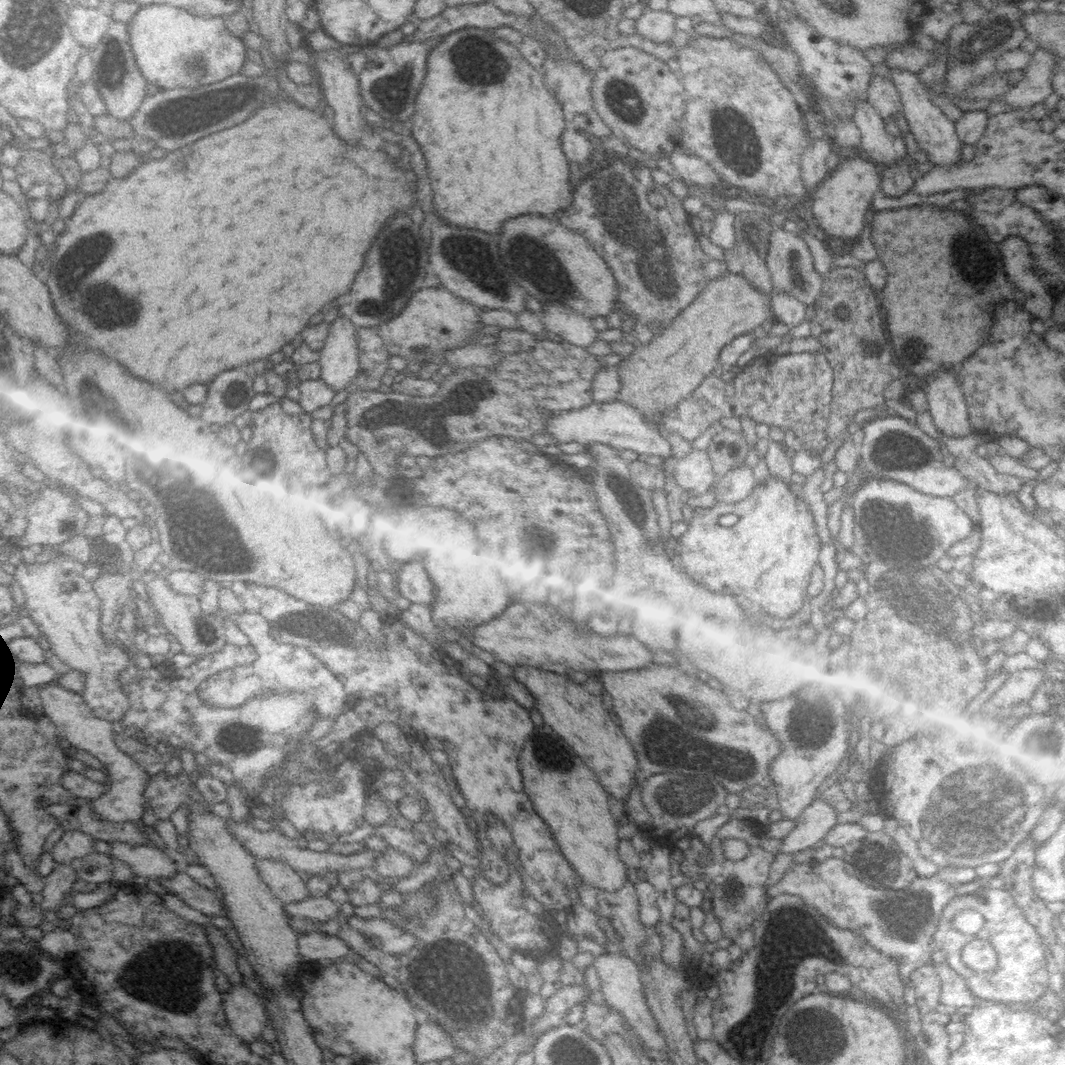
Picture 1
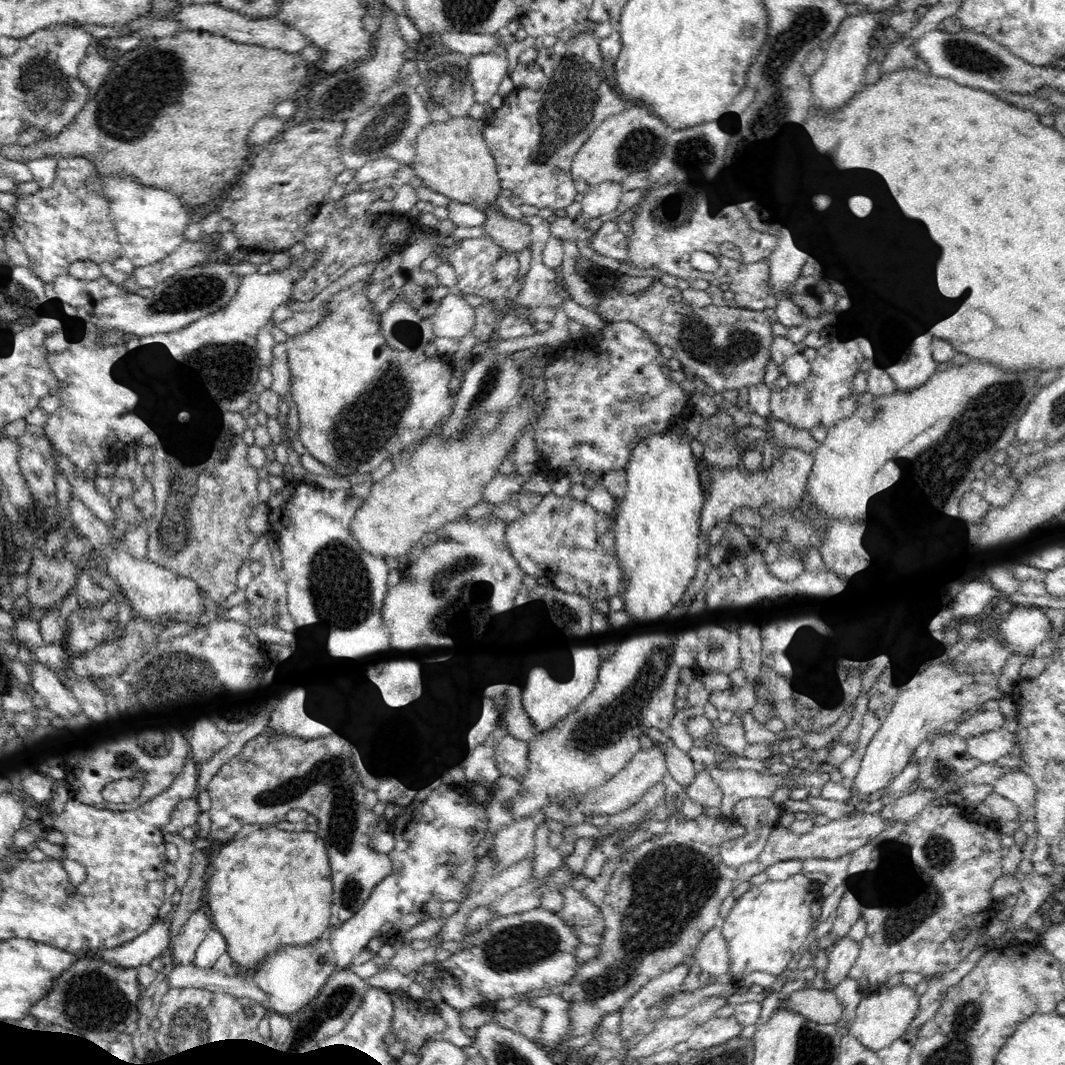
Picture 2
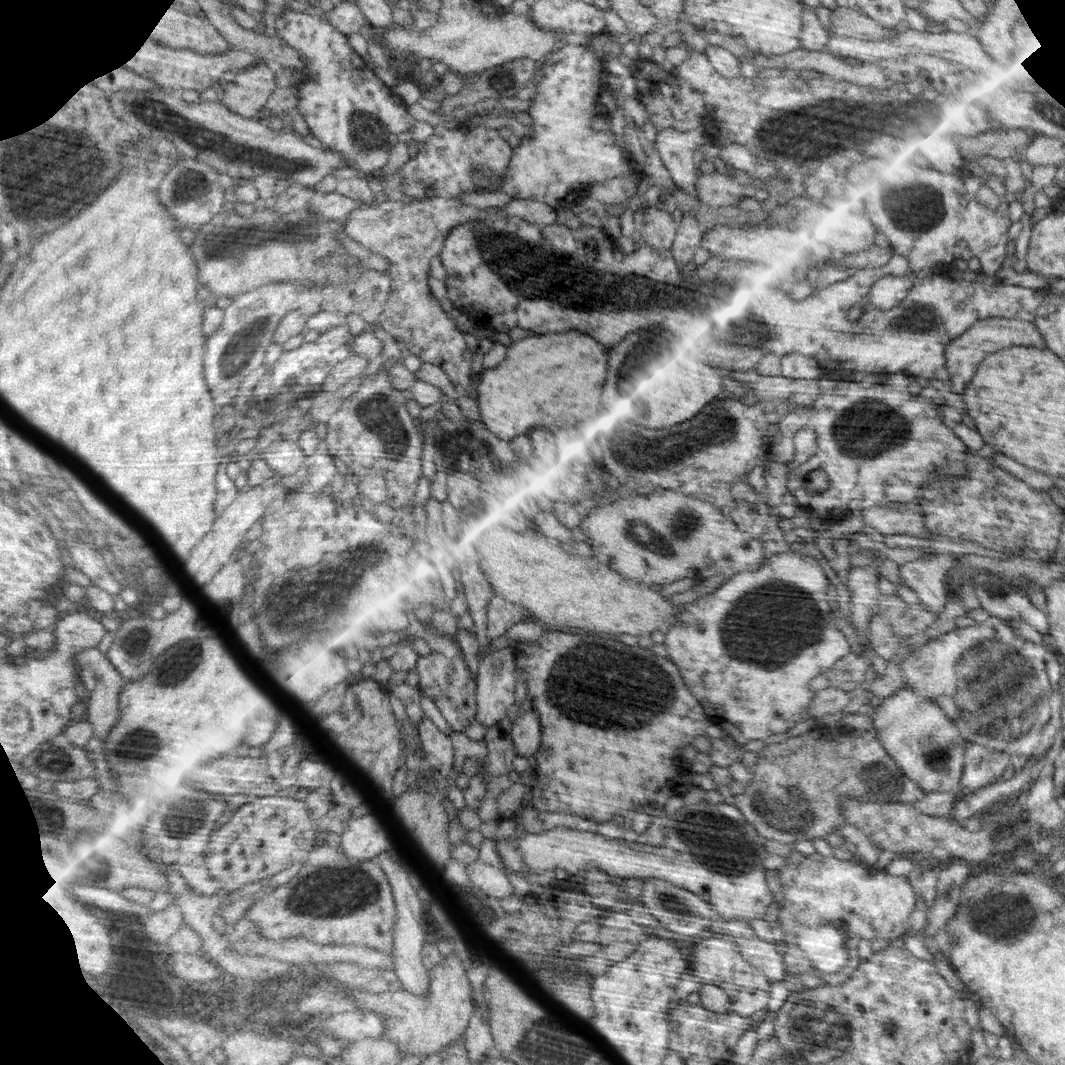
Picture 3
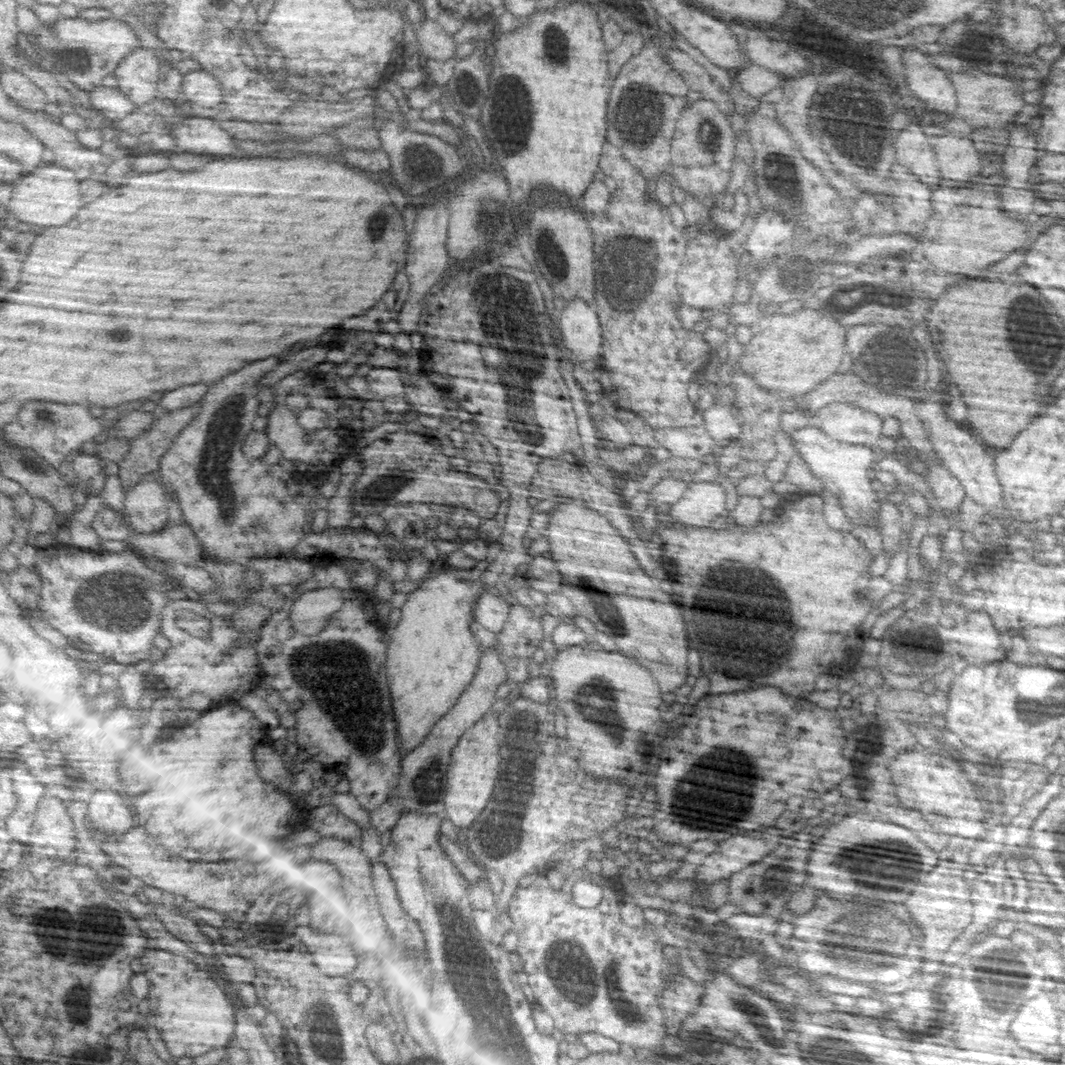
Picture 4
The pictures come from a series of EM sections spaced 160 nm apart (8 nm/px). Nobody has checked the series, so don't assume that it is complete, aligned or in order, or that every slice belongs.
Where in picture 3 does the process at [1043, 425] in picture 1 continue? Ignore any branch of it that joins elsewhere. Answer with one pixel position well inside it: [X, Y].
[706, 1041]

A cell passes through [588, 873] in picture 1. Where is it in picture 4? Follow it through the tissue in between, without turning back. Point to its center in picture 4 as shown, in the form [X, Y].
[473, 773]

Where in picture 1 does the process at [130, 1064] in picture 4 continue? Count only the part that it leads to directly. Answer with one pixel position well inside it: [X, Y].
[245, 1011]

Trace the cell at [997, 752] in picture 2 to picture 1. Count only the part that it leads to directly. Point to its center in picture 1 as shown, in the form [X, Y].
[122, 804]

